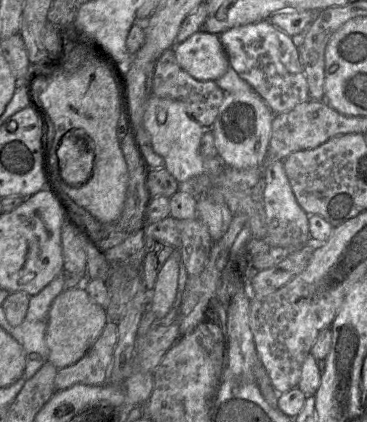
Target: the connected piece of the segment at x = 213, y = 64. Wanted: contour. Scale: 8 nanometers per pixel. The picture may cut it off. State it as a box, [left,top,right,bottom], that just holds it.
[174,29,229,81]

